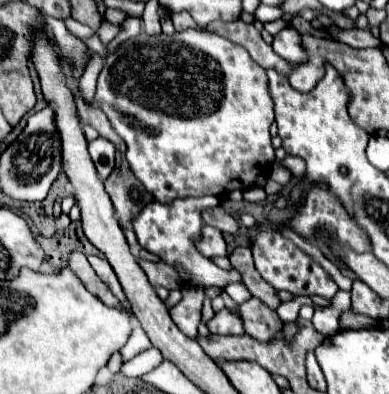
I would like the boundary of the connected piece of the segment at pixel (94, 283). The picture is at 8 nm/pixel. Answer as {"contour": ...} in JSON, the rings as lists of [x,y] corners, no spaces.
{"contour":[[[79,251],[71,253],[69,257],[69,267],[71,271],[85,283],[85,287],[89,287],[89,291],[93,291],[93,295],[97,295],[103,303],[109,303],[109,307],[115,307],[119,301],[113,297],[113,293],[101,283],[101,279],[95,275],[95,271],[91,269],[87,257]]]}

